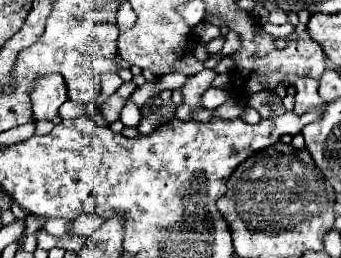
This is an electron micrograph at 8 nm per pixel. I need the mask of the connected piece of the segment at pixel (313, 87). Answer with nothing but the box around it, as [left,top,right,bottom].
[293,78,323,114]

